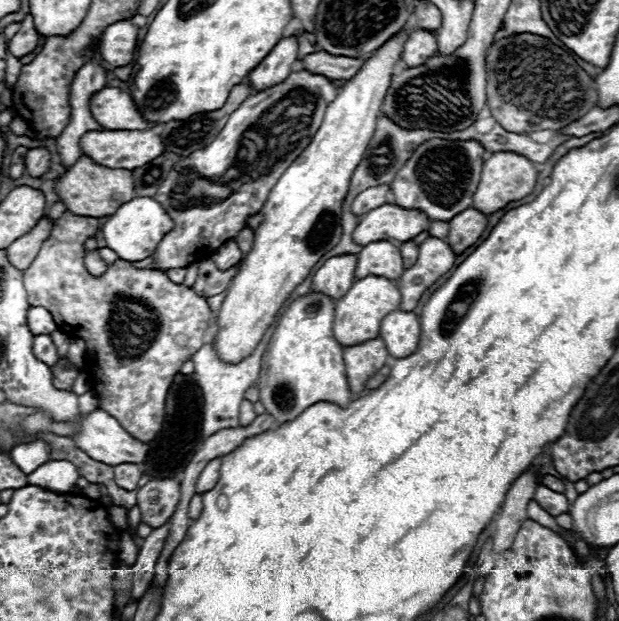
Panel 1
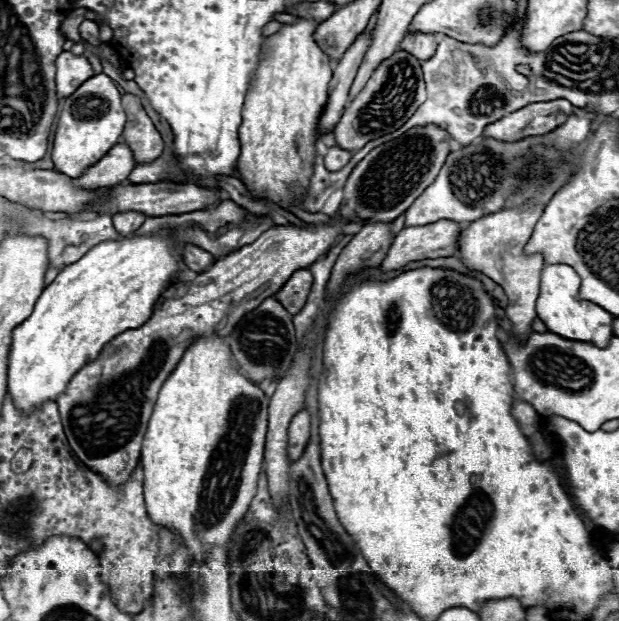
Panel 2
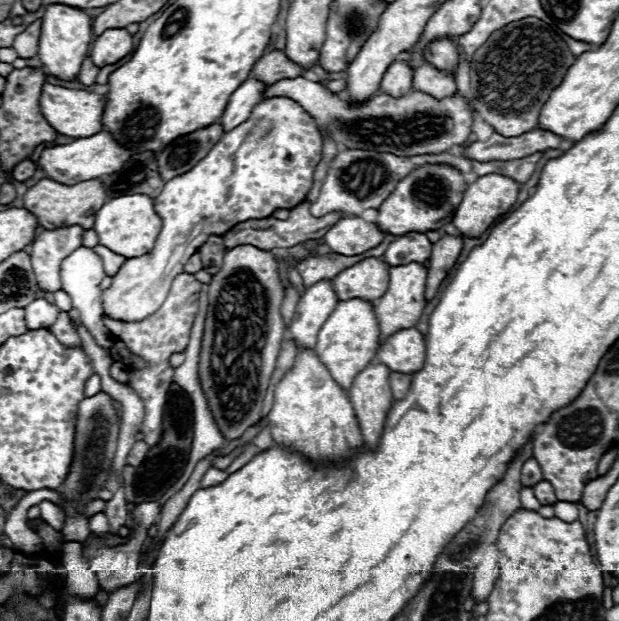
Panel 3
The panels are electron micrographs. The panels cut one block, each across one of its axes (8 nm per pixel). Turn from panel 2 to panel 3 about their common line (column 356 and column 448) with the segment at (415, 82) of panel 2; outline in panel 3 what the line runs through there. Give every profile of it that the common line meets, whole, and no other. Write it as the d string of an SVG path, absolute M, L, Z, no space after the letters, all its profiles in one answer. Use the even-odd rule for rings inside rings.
M284 78L274 82L266 88L264 98L270 96L288 96L296 100L306 112L318 118L318 128L326 126L334 142L340 142L350 150L382 150L398 156L438 154L442 150L450 150L452 146L464 144L472 132L472 122L476 114L474 98L452 94L442 100L436 100L434 96L416 90L400 98L394 98L390 94L376 94L366 104L350 108L342 94L334 96L326 90L326 86L310 82L306 78Z

